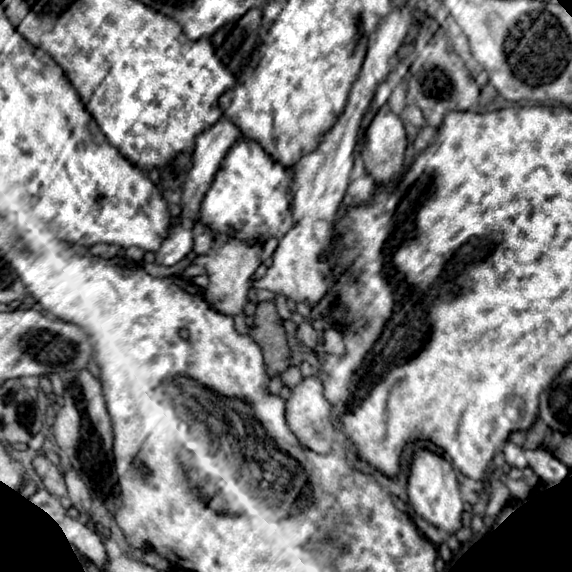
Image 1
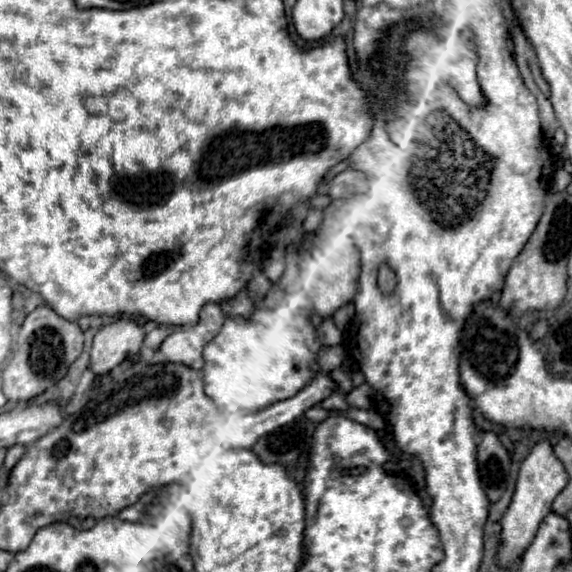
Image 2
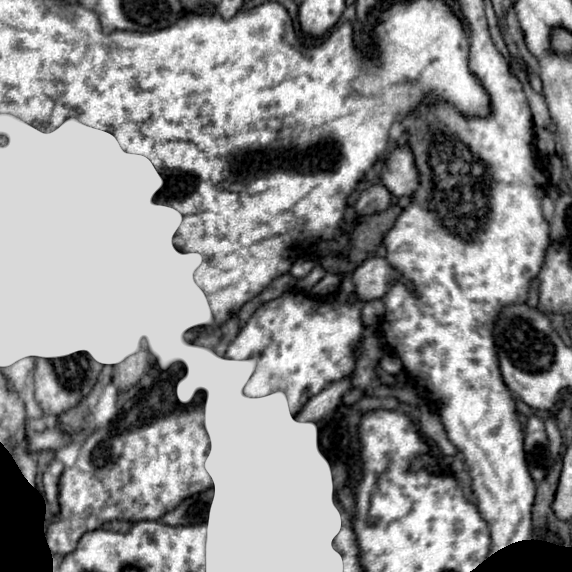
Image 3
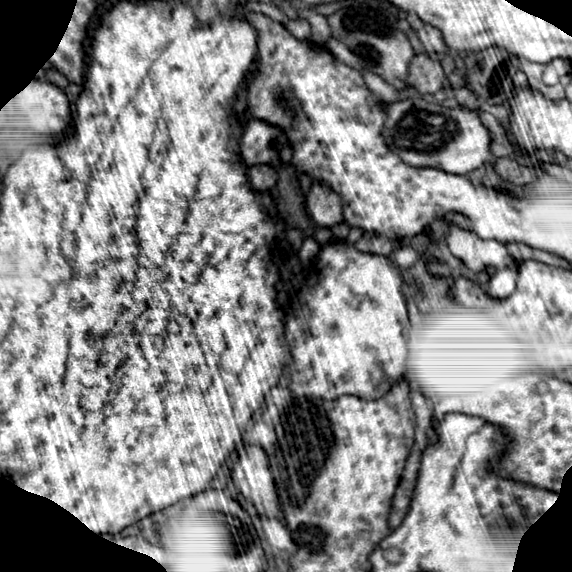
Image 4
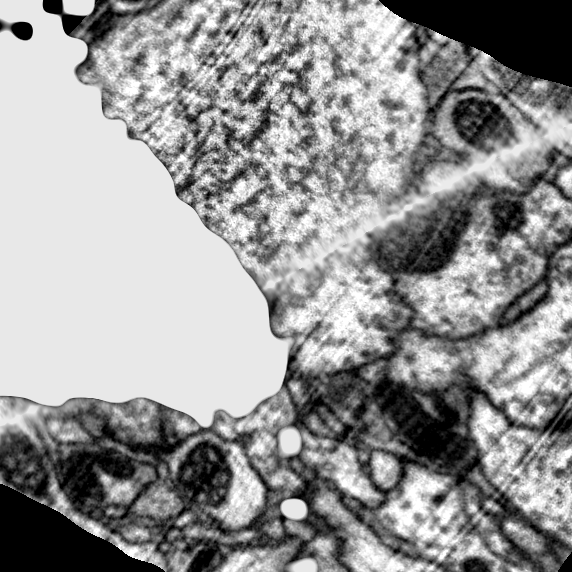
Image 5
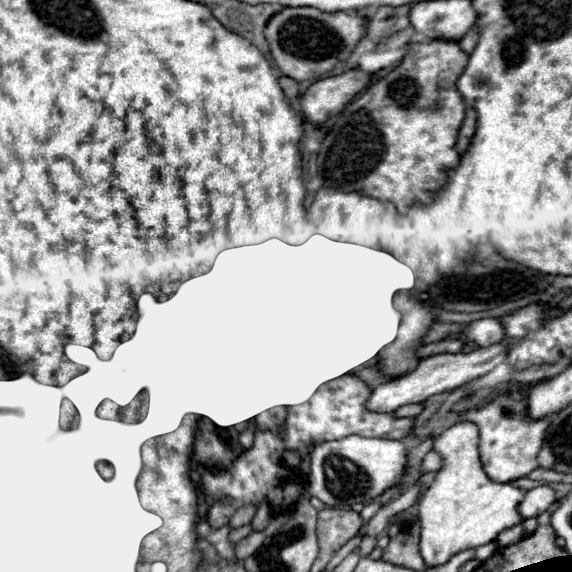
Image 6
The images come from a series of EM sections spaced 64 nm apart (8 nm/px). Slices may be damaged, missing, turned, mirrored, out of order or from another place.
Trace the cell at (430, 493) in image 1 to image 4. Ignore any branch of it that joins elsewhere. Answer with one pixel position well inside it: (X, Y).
(47, 108)

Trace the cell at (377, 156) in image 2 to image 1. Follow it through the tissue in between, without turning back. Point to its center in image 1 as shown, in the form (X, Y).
(310, 417)

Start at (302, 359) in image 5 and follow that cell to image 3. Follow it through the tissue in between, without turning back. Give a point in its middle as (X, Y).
(292, 347)

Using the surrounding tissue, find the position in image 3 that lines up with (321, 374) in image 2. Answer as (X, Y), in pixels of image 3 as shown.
(348, 362)

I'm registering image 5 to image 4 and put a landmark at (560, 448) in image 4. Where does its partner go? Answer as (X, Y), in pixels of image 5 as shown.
(565, 463)

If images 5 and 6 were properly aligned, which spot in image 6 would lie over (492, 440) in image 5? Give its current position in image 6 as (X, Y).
(520, 251)

